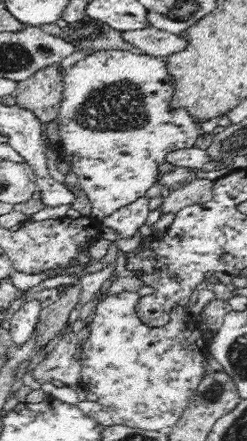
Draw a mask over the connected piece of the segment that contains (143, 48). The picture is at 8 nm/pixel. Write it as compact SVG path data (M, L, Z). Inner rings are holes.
M151 26L140 30L126 30L121 35L133 46L134 51L163 59L188 46L188 41L182 34L172 34Z

